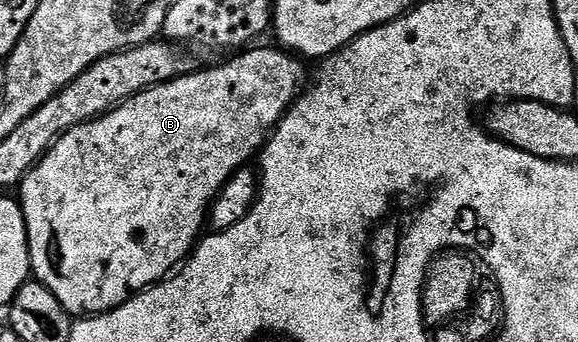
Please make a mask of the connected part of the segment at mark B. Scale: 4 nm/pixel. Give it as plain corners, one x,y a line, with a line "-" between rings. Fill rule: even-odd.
282,48
255,49
248,49
232,57
235,59
225,63
224,66
211,66
208,70
200,68
194,74
186,74
171,82
162,82
159,86
142,90
137,96
125,100
117,109
110,110
92,122
73,127
72,130
58,138
41,161
25,175
17,190
17,201
23,207
27,225
31,272
38,282
45,284
45,288
53,292
53,296
57,296
57,300
61,300
68,314
72,316
107,314
134,298
135,295
142,294
147,287
164,281
172,271
187,261
204,233
211,204
219,195
219,190
242,166
252,161
250,158
254,154
256,157
262,151
269,135
283,119
283,115
290,110
301,90
299,81
303,78
304,63
296,55

